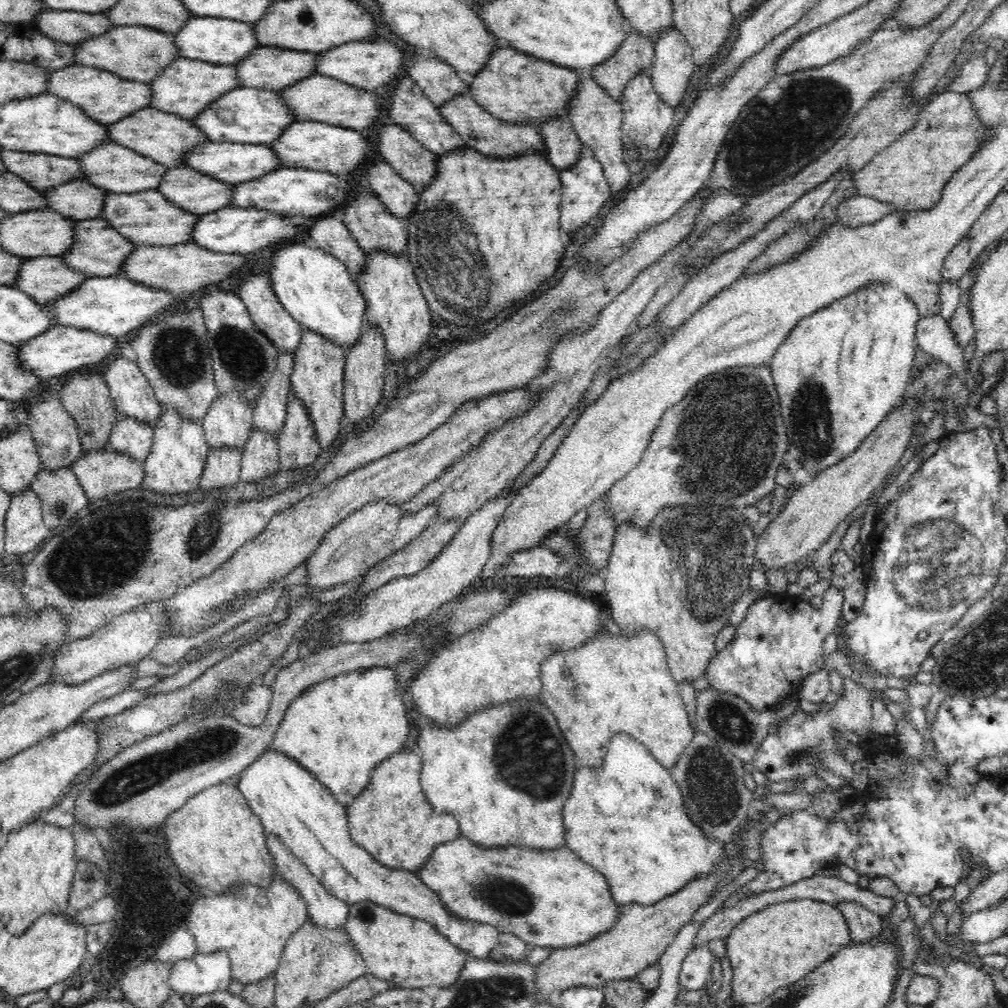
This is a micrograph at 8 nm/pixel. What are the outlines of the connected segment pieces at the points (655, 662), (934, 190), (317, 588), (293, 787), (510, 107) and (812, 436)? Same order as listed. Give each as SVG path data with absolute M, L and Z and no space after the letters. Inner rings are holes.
M606 627L600 629L592 638L588 640L584 646L576 648L576 650L568 650L568 652L554 651L550 656L547 656L540 667L540 678L542 681L541 695L539 696L541 702L543 702L552 711L554 717L556 717L560 730L564 733L572 752L575 754L578 765L584 765L588 767L597 767L602 764L604 755L607 751L607 744L609 738L616 733L624 733L624 735L632 735L638 742L642 743L652 755L654 755L664 768L670 770L678 760L678 757L684 752L684 749L690 741L698 736L699 732L696 727L690 727L688 722L688 711L684 704L682 695L679 691L679 684L676 682L673 673L668 668L666 653L664 646L659 638L648 631L648 628L642 627L638 629L631 637L626 637L622 633L613 634L608 631Z
M942 91L929 98L929 101L921 108L913 127L910 127L889 147L875 154L875 158L872 158L869 164L857 173L850 174L849 178L853 179L853 183L857 186L857 194L860 196L893 204L904 211L929 209L939 202L944 185L952 178L952 175L972 160L973 154L988 137L991 137L989 130L978 120L967 93Z
M376 500L332 528L306 560L309 581L305 585L308 589L319 595L323 590L332 589L366 574L376 563L410 544L438 511L437 502L424 506L420 512L412 512L412 516L405 514L401 506L386 500Z
M268 747L239 776L237 787L258 815L265 832L280 837L294 857L305 864L332 896L349 906L372 902L400 915L424 920L461 952L477 959L515 961L528 956L529 945L520 937L500 932L488 924L454 917L440 897L416 874L386 868L356 845L350 834L345 806L310 771L284 752Z
M502 44L491 52L483 69L467 85L472 98L492 116L509 123L539 128L548 119L566 115L569 104L574 101L578 77L576 70L537 59L517 48Z
M868 283L862 288L856 289L851 295L843 296L842 299L835 300L828 307L814 312L813 315L804 317L792 329L787 339L776 349L768 369L772 373L772 379L776 384L776 391L780 396L780 405L782 408L782 417L784 427L786 428L788 438L789 454L800 461L802 467L814 468L816 475L826 467L839 463L839 460L846 456L854 454L860 444L876 430L876 426L886 419L890 412L896 407L896 404L904 396L906 388L912 382L912 366L914 365L914 354L916 352L915 334L918 321L920 320L916 303L912 302L908 296L900 292L900 289L892 283Z

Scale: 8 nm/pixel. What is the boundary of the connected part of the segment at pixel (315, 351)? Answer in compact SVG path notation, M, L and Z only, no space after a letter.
M303 328L303 337L298 348L295 348L294 368L291 382L292 392L307 409L315 427L317 440L324 450L334 448L338 432L345 421L344 409L344 365L346 364L344 349L330 339L312 329Z

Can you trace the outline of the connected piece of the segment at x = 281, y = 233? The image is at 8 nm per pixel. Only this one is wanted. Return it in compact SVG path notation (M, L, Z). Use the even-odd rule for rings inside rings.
M232 206L219 208L218 211L199 215L193 228L191 242L209 250L210 252L223 252L224 254L248 254L265 250L274 250L280 245L291 243L298 236L300 223L287 221L286 216L276 214L262 208L234 208Z

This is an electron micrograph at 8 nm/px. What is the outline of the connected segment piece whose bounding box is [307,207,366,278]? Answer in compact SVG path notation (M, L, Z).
M340 207L337 211L316 217L307 226L307 232L324 252L331 253L345 264L353 278L364 269L366 252L344 224Z

